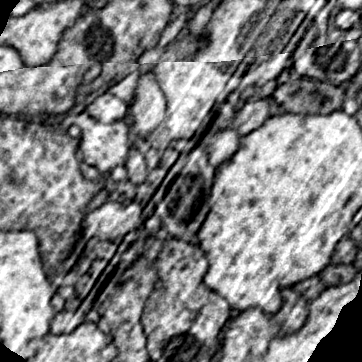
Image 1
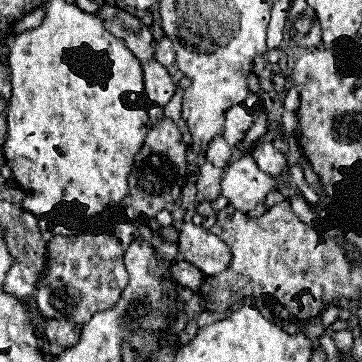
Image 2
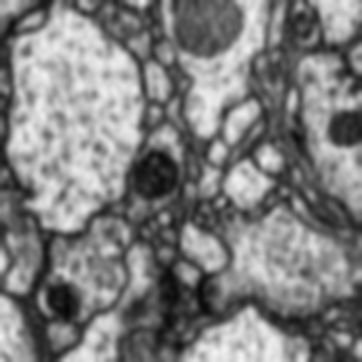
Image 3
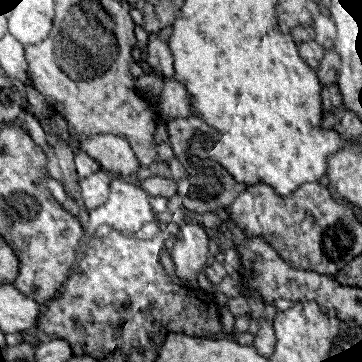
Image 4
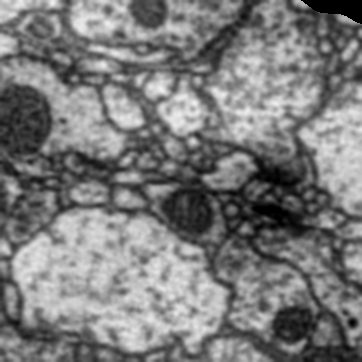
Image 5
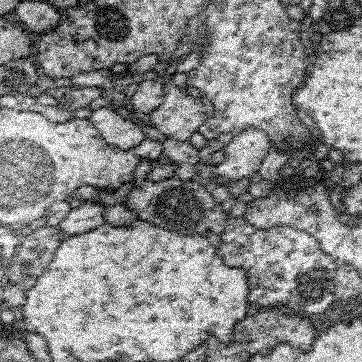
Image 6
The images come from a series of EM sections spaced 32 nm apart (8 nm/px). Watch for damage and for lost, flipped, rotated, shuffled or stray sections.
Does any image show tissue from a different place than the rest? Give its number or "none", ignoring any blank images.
none

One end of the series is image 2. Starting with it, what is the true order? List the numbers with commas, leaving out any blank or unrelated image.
2, 3, 6, 5, 1, 4

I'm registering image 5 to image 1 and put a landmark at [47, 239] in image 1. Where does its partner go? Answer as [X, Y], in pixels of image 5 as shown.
[289, 144]

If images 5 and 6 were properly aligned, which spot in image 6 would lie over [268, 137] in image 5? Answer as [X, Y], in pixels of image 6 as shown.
[267, 112]

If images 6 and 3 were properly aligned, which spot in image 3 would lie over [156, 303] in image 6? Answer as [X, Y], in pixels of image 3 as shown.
[63, 143]

